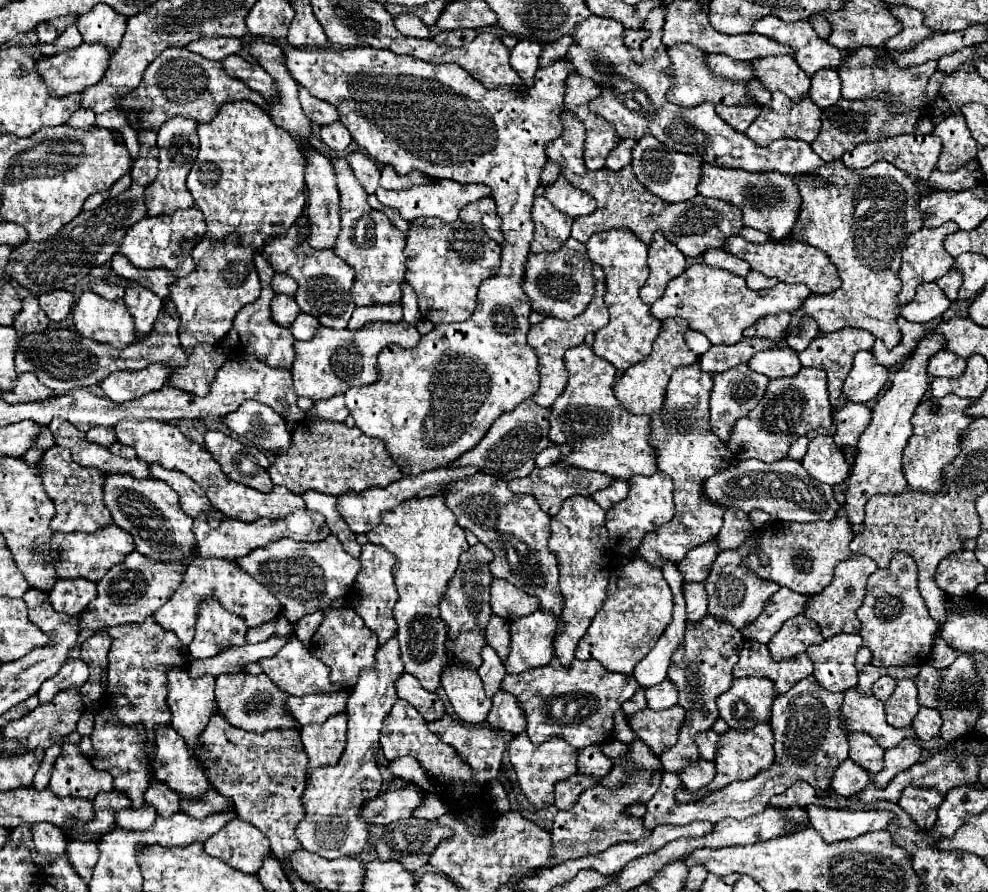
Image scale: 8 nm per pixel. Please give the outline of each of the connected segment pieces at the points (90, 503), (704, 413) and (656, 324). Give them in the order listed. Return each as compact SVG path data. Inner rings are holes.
M54 445L44 453L44 459L36 465L44 483L46 493L52 497L56 505L56 515L52 519L52 531L84 531L84 533L94 533L106 525L112 523L110 511L104 505L104 473L100 469L92 467L82 467L70 457L70 449Z
M698 363L692 367L678 367L668 383L666 399L660 411L650 415L650 445L654 449L656 467L660 473L666 473L674 481L674 505L676 513L668 525L646 533L644 541L638 547L638 555L662 569L666 561L678 565L686 553L714 535L718 535L722 525L724 507L716 505L704 495L704 481L732 465L732 453L724 443L712 433L708 397L712 391L712 375L700 371Z
M614 229L608 233L596 233L586 243L588 257L594 265L600 265L604 271L604 303L610 313L610 321L606 327L596 331L596 341L592 345L594 353L606 361L610 361L616 369L626 371L628 367L644 361L652 353L652 343L660 331L660 321L652 317L650 305L642 303L638 297L640 287L648 279L646 253L648 247L628 231Z

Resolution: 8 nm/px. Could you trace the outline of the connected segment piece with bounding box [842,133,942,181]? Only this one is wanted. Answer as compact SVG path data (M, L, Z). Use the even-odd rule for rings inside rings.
M896 135L896 137L888 137L886 141L874 141L874 143L862 143L860 147L844 153L842 161L848 169L864 169L874 165L876 161L888 161L894 167L898 167L900 171L908 173L910 177L918 177L918 179L928 179L930 173L936 169L938 163L938 155L942 149L942 141L936 135Z

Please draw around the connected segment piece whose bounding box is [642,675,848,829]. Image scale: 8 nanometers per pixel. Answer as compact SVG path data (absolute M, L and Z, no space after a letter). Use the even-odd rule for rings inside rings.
M810 675L798 681L788 693L776 697L772 705L772 729L774 729L774 751L776 759L768 769L762 769L756 777L748 781L734 781L724 789L714 791L708 797L702 797L696 803L678 805L674 801L674 791L682 785L676 773L664 773L660 789L646 805L644 827L654 829L658 825L686 825L690 821L710 821L718 823L724 817L746 819L766 809L772 795L784 793L796 781L810 783L818 793L830 791L830 779L836 767L848 759L848 733L842 727L840 705L842 693L830 693L818 685L818 681Z

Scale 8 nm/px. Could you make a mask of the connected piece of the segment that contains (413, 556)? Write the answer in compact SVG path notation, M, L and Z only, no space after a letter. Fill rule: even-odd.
M436 495L402 501L396 509L384 513L380 525L376 525L376 529L372 529L366 537L370 543L386 547L398 559L394 569L398 589L394 619L398 623L396 635L400 641L402 661L406 671L412 673L424 689L436 691L450 661L446 653L446 625L438 615L438 601L444 597L444 589L454 577L458 557L468 551L464 529L456 525L454 513L448 511L440 495Z

